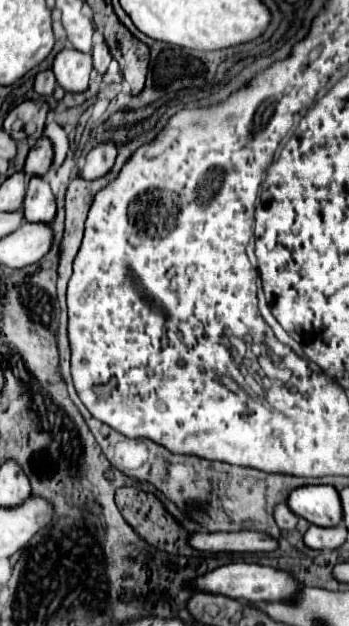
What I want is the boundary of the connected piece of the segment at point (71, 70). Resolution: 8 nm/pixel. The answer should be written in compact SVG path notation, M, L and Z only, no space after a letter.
M64 48L54 60L54 76L56 82L66 92L84 92L88 88L88 78L92 72L92 58L90 54L82 54L74 48Z

